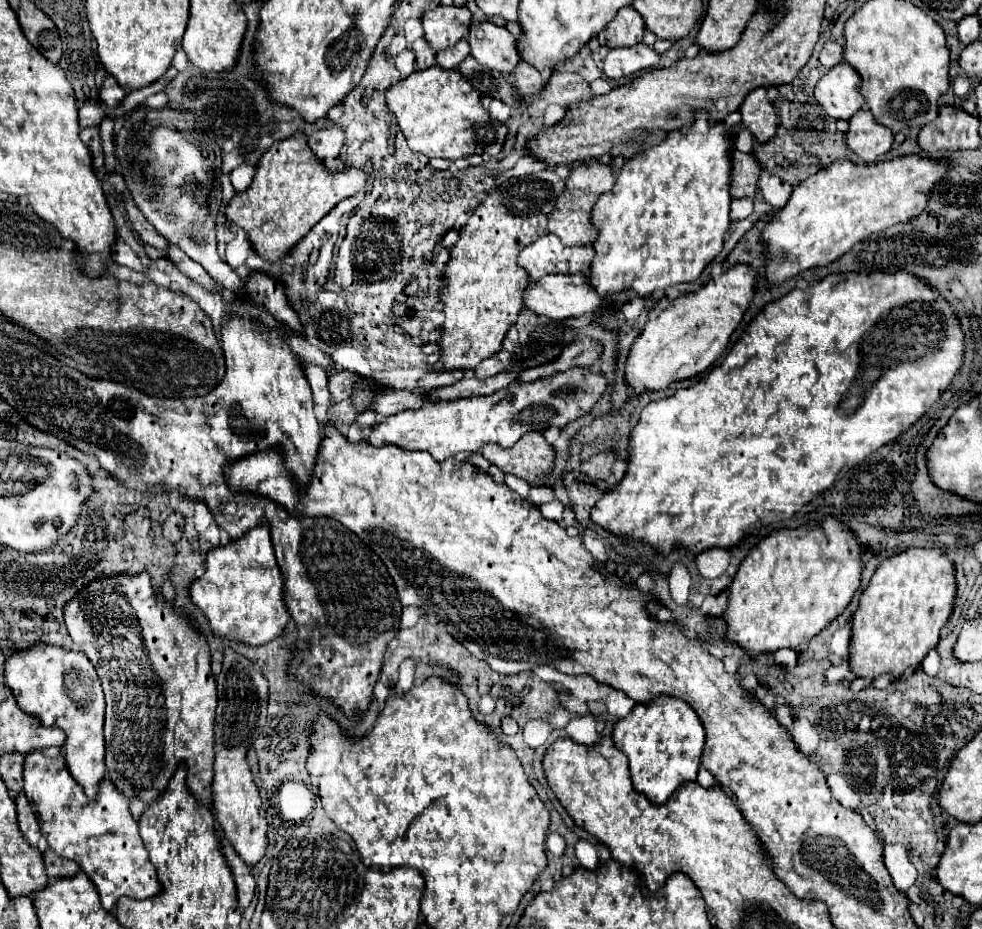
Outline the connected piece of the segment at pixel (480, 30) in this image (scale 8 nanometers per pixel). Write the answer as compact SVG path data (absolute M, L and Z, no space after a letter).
M491 22L471 24L467 42L471 46L471 56L481 66L499 72L513 72L513 68L521 60L515 48L515 36L511 36L503 26Z

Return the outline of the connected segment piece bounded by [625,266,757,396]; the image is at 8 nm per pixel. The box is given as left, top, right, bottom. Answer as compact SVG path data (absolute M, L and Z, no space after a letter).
M733 266L697 292L681 294L675 300L659 300L649 312L647 324L627 356L625 380L635 396L663 390L673 382L691 380L711 368L725 352L733 330L741 322L743 312L753 298L755 280L757 274L749 266Z

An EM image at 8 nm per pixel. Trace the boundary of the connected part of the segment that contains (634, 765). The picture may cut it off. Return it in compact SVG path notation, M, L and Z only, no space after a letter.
M669 696L655 698L651 704L635 704L613 728L615 748L629 758L633 788L645 794L651 804L665 804L683 782L695 782L705 746L705 730L693 708Z

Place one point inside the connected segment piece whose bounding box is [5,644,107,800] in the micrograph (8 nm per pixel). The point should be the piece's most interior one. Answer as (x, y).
(61, 688)

